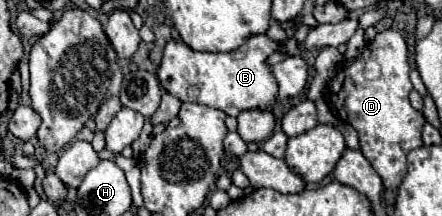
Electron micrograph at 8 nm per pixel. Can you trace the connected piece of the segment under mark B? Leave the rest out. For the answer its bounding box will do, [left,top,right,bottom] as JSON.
[157,34,277,116]

